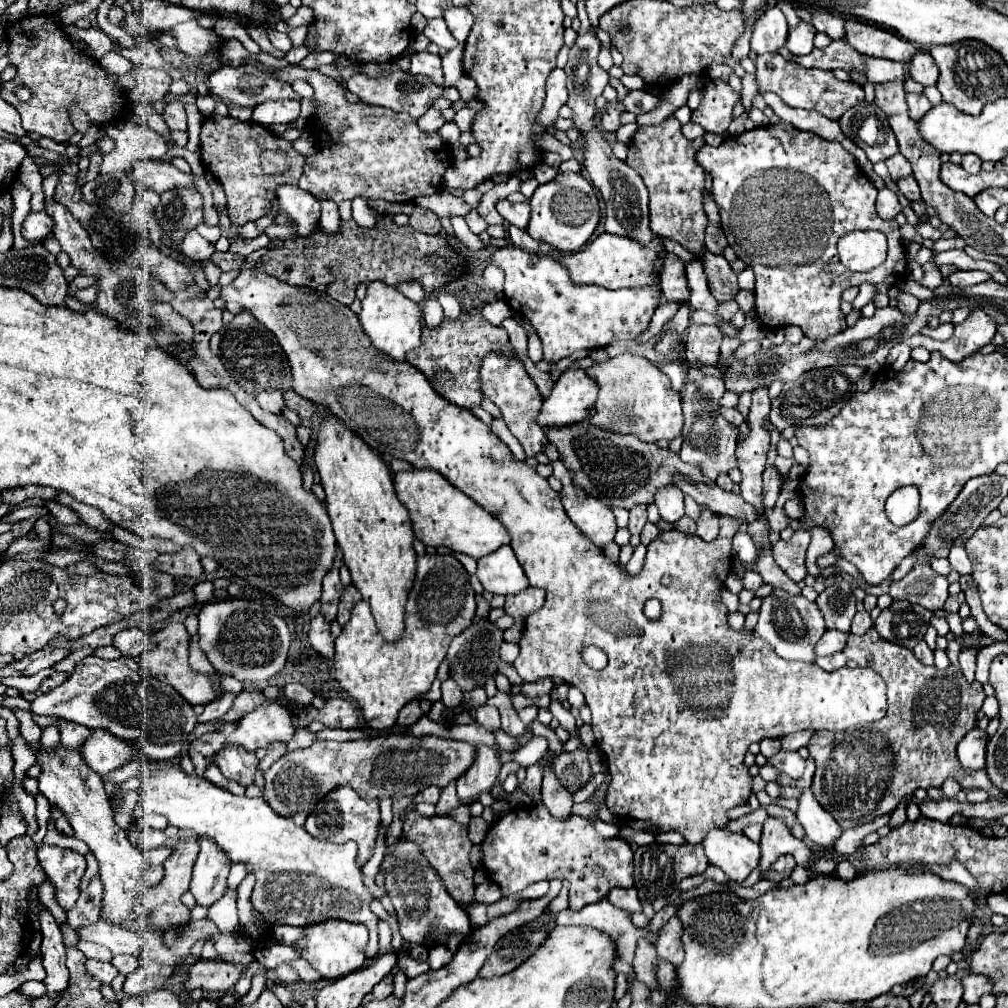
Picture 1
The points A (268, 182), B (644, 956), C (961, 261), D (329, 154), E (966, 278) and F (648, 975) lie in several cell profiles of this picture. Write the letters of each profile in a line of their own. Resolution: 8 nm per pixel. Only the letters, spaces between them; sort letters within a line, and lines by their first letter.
A
B F
C
D
E

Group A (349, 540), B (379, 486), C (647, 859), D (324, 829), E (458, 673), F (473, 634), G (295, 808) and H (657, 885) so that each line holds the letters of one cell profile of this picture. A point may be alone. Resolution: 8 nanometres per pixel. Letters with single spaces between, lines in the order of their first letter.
A B
C H
D
E F
G

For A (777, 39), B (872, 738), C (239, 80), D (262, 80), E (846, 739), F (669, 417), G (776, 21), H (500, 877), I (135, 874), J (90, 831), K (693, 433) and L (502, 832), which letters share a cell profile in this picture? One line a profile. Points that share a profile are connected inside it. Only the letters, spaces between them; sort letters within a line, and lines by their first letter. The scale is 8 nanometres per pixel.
A G
B E
C D
F
H L
I J
K

